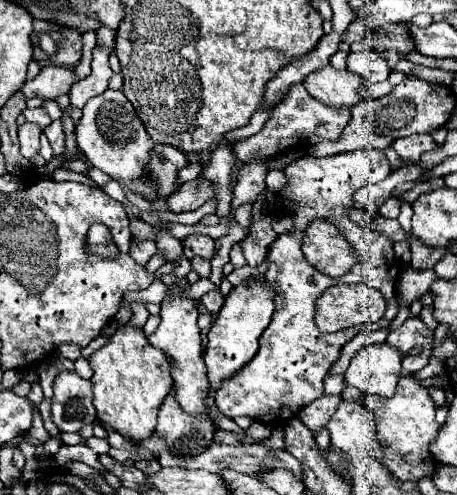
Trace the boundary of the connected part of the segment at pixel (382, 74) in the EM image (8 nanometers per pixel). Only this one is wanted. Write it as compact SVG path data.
M375 51L349 53L347 70L361 75L365 81L385 81L389 77L389 65Z

